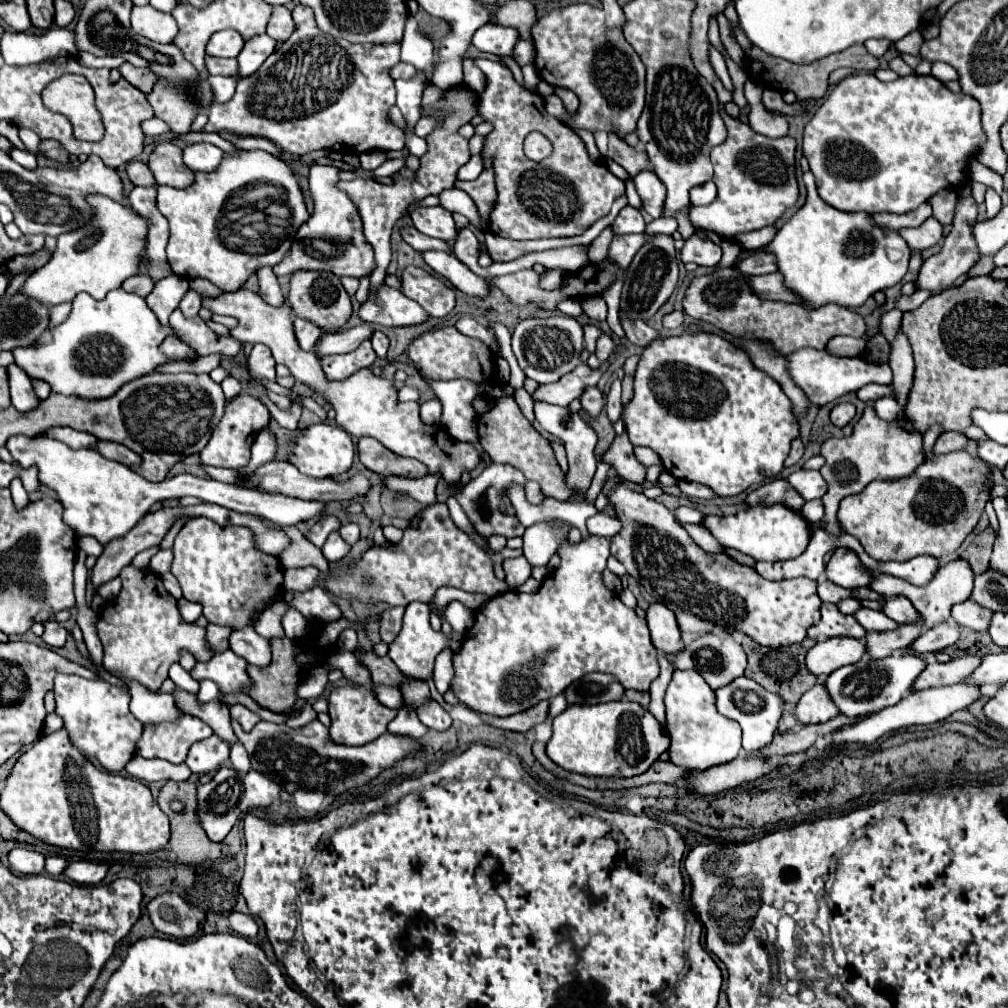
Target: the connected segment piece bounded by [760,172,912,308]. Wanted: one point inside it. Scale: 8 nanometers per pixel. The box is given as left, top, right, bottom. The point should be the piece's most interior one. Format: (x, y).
(826, 255)

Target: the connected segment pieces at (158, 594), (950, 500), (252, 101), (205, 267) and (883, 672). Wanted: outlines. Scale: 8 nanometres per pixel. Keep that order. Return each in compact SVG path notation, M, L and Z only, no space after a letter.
M128 564L122 572L122 590L120 594L104 606L102 612L98 614L96 622L96 631L102 644L104 644L104 668L112 674L124 674L128 680L138 680L142 682L148 690L156 692L162 682L168 678L168 668L180 660L182 650L189 651L198 662L207 662L214 656L208 640L206 640L206 628L196 626L196 624L184 624L178 602L176 598L164 588L162 578L150 572L150 568L134 568Z
M966 450L924 460L916 472L896 480L874 480L864 492L840 502L838 522L846 534L860 540L868 556L878 562L904 562L914 556L940 556L960 548L978 524L990 500L984 460Z
M298 4L292 10L292 16L294 16L294 22L296 22L296 30L292 32L292 36L284 44L280 44L252 76L246 76L238 82L236 92L228 102L210 106L212 110L210 110L210 118L208 118L208 124L204 128L204 132L224 132L226 130L226 132L234 132L238 136L262 136L262 138L272 140L276 146L284 148L284 152L300 154L300 156L306 154L306 152L314 152L314 150L330 150L330 152L338 152L338 154L362 154L362 152L370 152L370 150L382 150L382 152L402 150L404 148L404 132L400 132L400 128L396 128L394 124L388 122L388 110L394 106L394 100L396 100L394 80L390 78L388 70L394 64L400 62L400 44L376 44L376 46L372 46L372 44L352 44L348 40L328 38L328 34L320 32L320 28L316 26L312 8L302 6L302 4Z
M240 150L234 154L224 154L224 160L216 170L196 172L192 186L184 190L160 186L158 210L170 222L170 242L166 252L174 274L186 280L206 278L224 292L240 290L262 266L276 266L290 250L296 230L310 218L296 174L284 160L264 150Z
M914 654L888 656L882 660L872 660L872 658L864 656L864 660L860 660L856 664L834 670L826 678L826 684L828 684L828 692L830 692L832 700L840 708L840 714L856 718L856 716L866 716L866 714L872 714L882 708L898 704L904 698L904 692L914 684L914 680L918 678L918 674L924 668L926 668L926 662Z

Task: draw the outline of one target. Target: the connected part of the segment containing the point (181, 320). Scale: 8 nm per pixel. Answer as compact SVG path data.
M180 308L170 314L170 326L188 342L200 356L208 354L224 354L224 356L238 356L242 352L242 342L234 340L232 336L218 336L212 332L200 316L186 318Z

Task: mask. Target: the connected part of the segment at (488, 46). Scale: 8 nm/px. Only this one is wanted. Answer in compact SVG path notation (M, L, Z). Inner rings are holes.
M486 24L484 28L480 28L474 34L472 42L482 52L490 52L496 56L514 56L514 46L516 46L518 38L520 36L518 36L516 28Z

